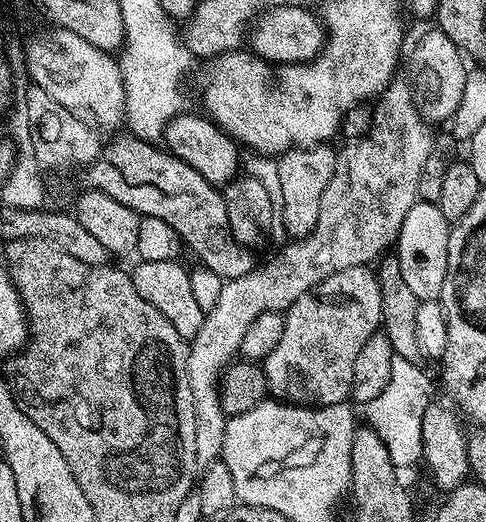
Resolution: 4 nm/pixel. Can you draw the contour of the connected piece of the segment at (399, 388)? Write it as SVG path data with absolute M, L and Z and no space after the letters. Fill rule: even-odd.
M395 358L390 383L375 400L368 405L371 419L369 426L384 441L388 449L388 457L392 457L392 465L399 469L410 467L422 459L422 426L426 411L432 405L430 399L430 379L418 368L417 362Z

